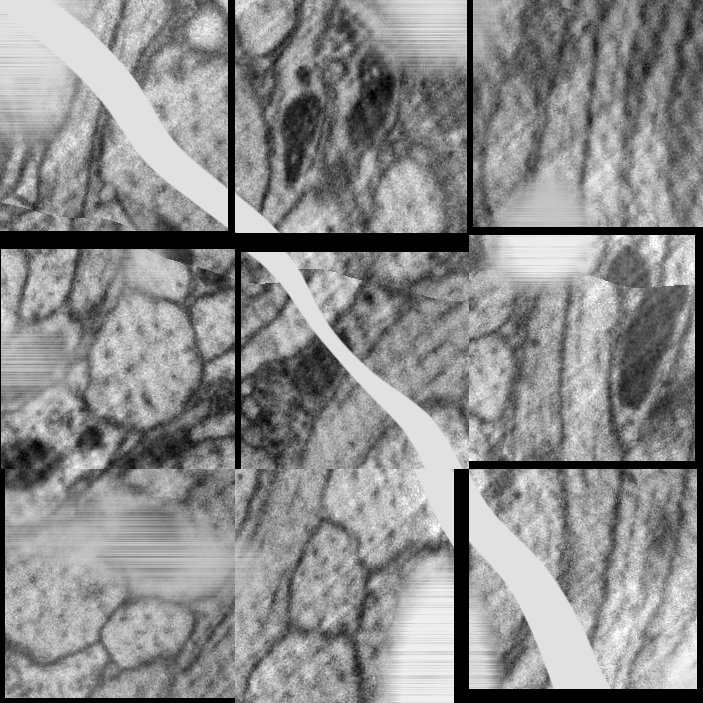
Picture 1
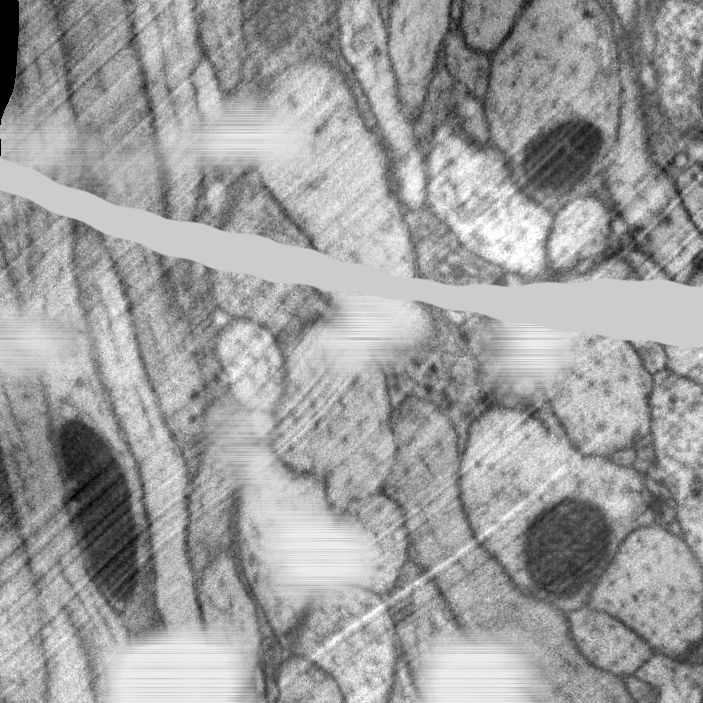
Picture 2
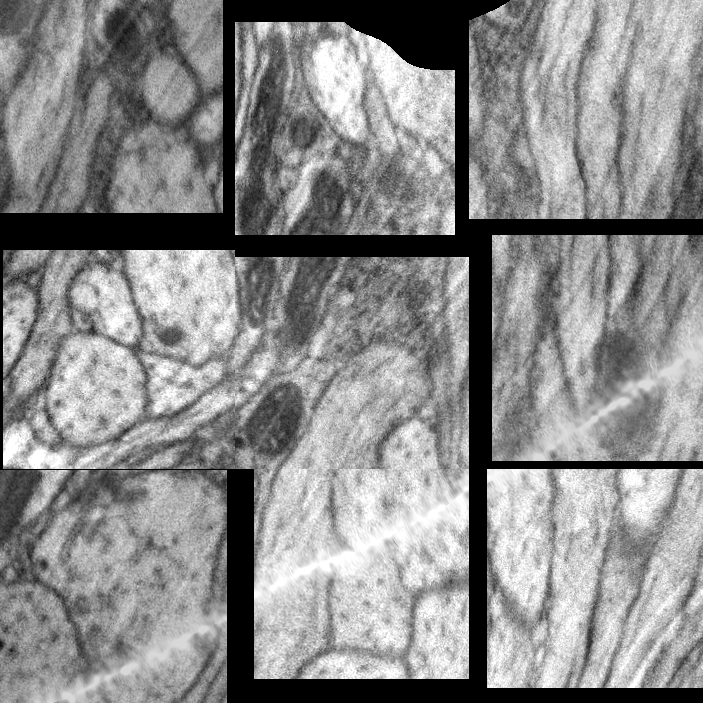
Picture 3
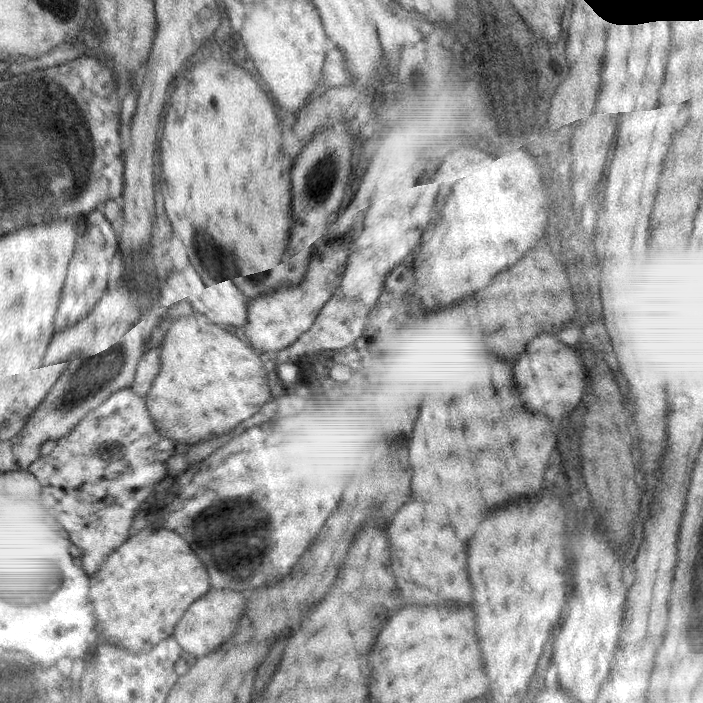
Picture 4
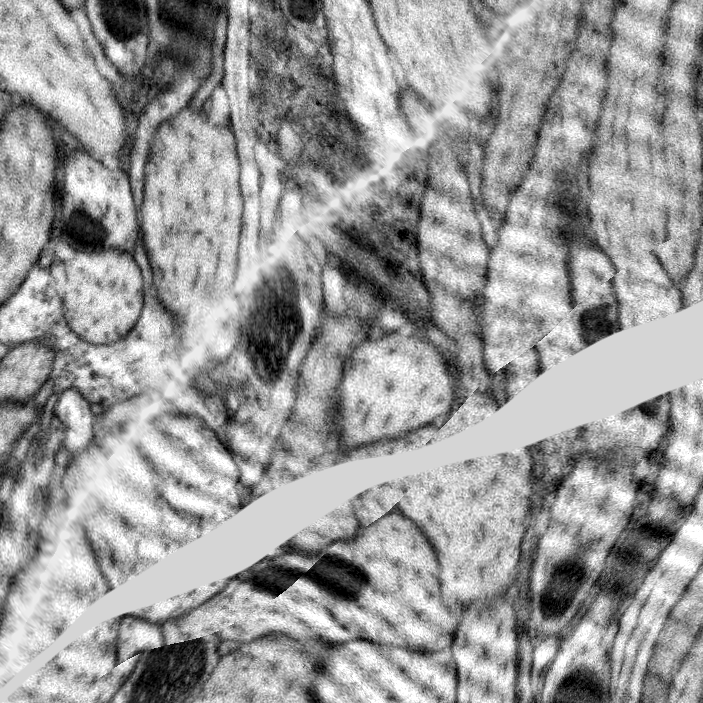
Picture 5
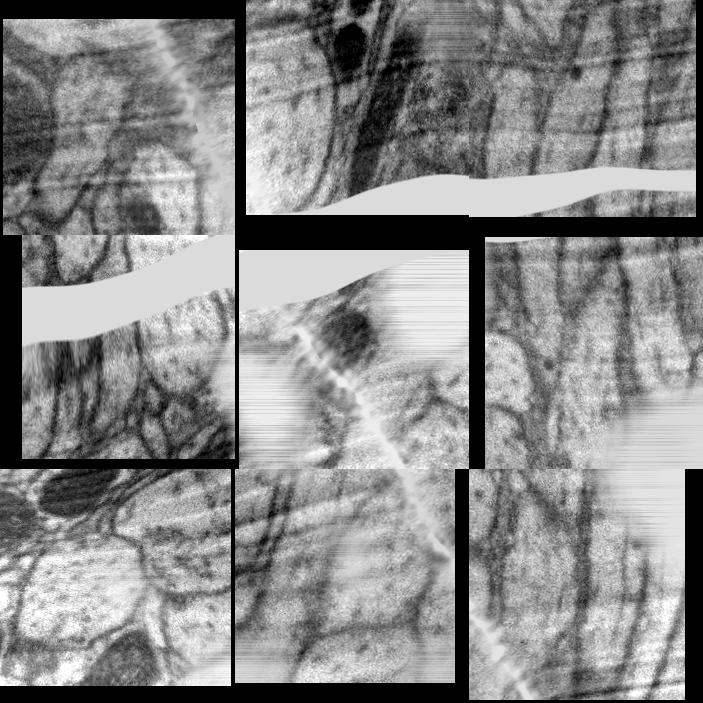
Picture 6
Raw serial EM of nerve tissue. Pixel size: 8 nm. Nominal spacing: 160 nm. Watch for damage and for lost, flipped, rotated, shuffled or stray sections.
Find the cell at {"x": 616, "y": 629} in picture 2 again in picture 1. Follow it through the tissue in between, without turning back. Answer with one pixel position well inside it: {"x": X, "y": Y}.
{"x": 141, "y": 629}

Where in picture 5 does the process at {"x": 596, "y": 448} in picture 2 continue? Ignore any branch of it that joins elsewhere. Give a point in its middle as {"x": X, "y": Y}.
{"x": 104, "y": 299}

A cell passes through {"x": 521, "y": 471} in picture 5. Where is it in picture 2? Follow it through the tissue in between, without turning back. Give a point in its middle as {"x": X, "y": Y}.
{"x": 334, "y": 419}

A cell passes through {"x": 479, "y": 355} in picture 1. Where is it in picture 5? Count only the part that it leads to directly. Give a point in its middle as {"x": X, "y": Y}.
{"x": 386, "y": 392}

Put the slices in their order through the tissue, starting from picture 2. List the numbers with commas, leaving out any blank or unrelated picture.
2, 4, 1, 3, 6, 5

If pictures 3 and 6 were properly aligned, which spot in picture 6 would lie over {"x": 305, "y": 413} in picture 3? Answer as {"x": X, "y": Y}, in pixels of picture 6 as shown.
{"x": 365, "y": 330}

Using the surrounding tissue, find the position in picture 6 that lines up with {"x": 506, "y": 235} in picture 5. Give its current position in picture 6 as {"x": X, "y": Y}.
{"x": 591, "y": 266}

